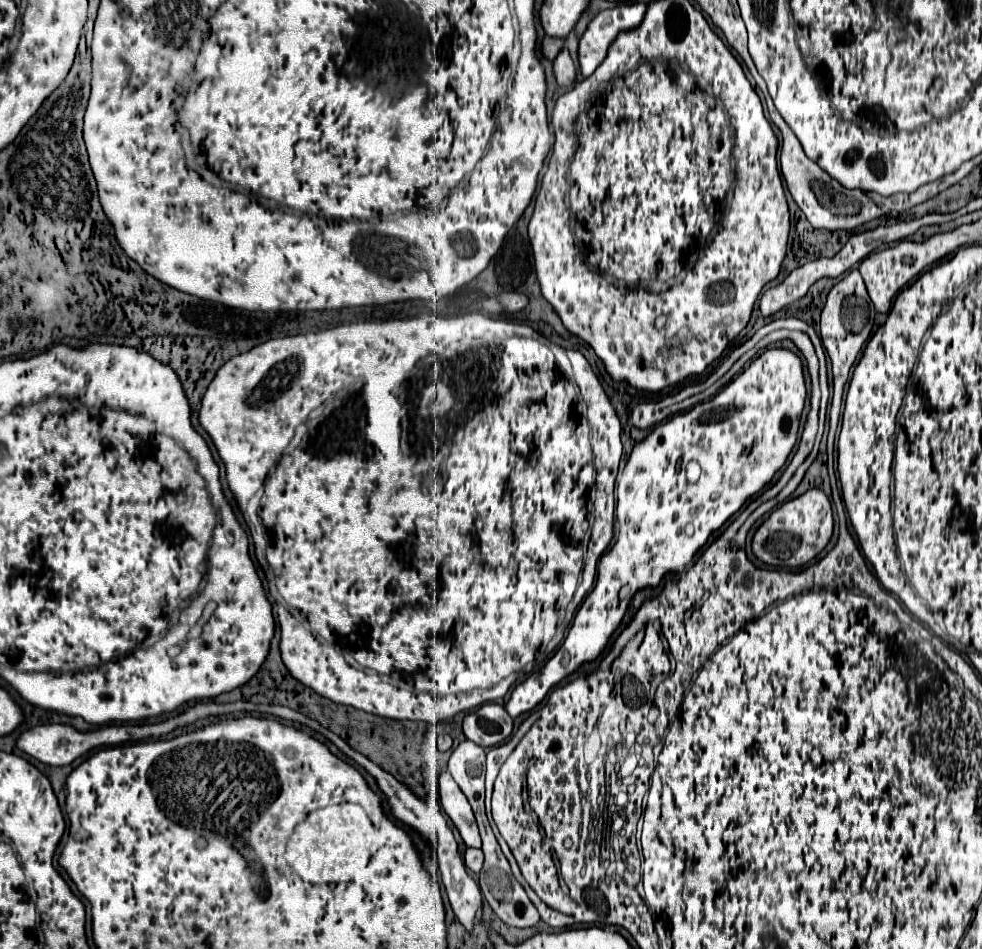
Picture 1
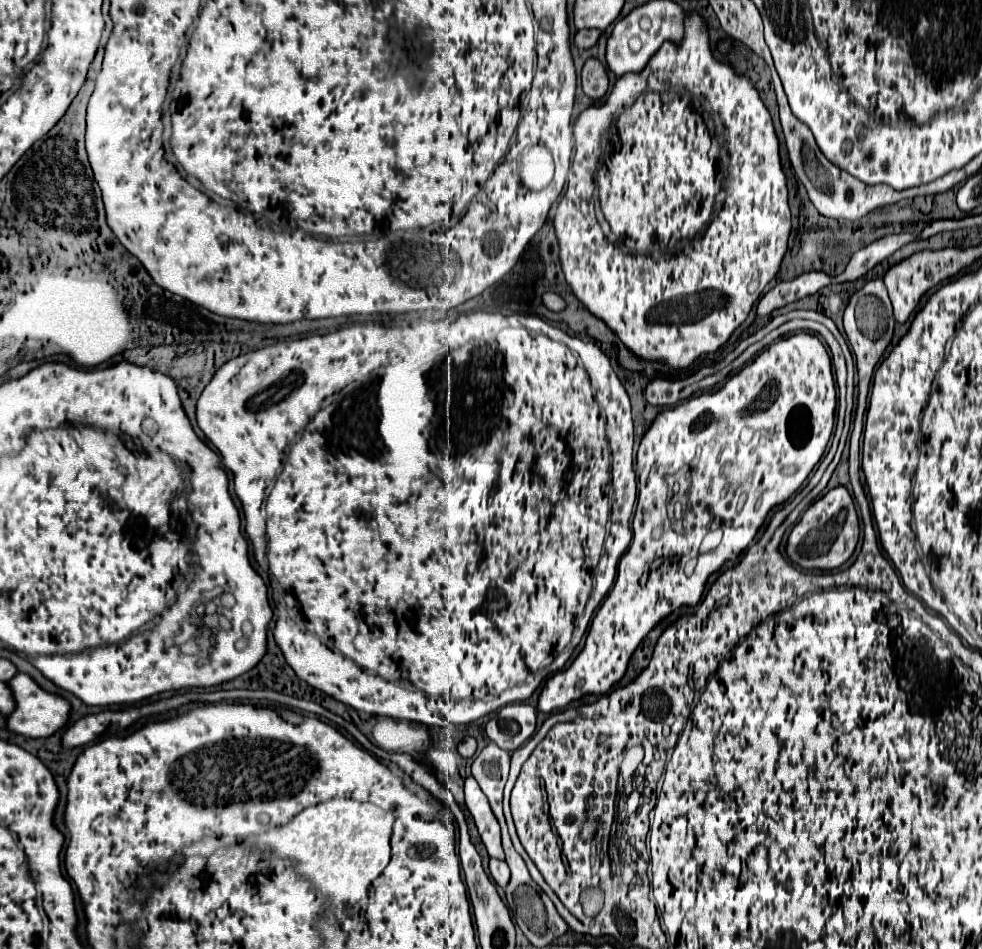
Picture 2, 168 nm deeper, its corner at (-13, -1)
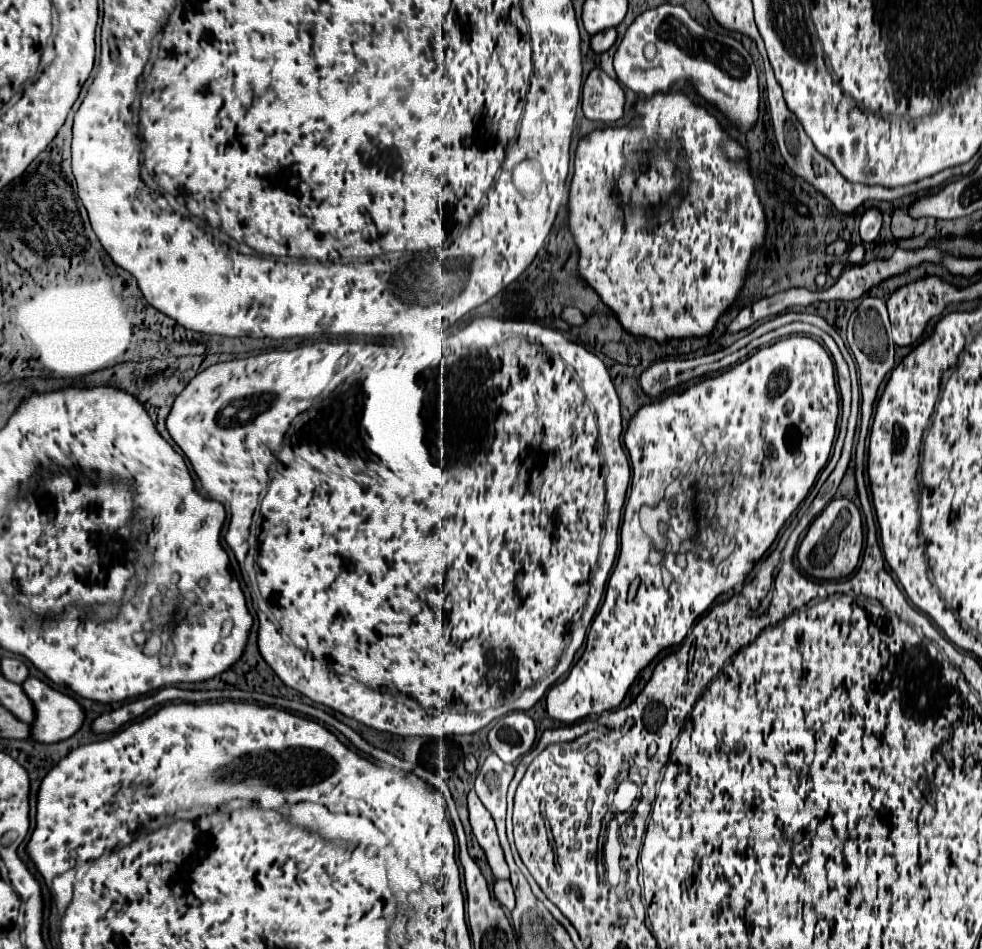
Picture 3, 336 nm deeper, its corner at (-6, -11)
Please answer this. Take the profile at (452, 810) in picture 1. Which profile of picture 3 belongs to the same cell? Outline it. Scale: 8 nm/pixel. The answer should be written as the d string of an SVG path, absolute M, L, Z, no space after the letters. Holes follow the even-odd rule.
M475 790L469 792L467 802L469 802L469 820L471 820L471 826L473 826L473 834L475 834L477 842L481 844L481 848L485 850L487 862L489 862L495 878L507 880L509 878L509 868L507 868L503 848L499 844L495 822L491 818L491 814L485 810L485 806L481 804Z

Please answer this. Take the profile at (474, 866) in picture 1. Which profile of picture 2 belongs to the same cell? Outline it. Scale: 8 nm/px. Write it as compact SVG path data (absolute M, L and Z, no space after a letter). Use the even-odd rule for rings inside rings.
M490 858L488 868L490 868L490 874L492 874L492 878L496 880L496 884L500 884L500 886L504 888L504 886L508 884L508 880L510 880L508 864L506 864L504 860L494 860L494 858Z

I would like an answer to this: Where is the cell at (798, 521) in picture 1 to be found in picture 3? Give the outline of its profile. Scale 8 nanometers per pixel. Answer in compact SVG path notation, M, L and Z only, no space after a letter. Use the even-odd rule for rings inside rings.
M835 498L809 526L801 546L797 550L797 560L799 560L801 570L805 570L809 576L815 576L821 580L837 580L837 578L849 576L857 568L861 548L863 548L863 544L861 544L859 508L847 498ZM829 530L831 530L831 538L829 538ZM813 550L815 550L815 560L813 560Z

